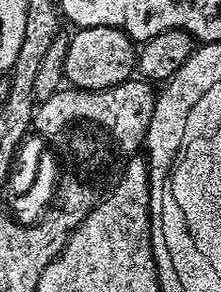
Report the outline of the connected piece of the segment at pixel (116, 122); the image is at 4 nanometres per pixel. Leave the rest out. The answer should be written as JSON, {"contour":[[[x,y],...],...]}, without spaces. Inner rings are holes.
{"contour":[[[133,76],[127,82],[105,90],[62,88],[58,92],[54,92],[54,96],[50,96],[50,100],[37,105],[30,126],[33,131],[41,132],[44,129],[61,127],[61,123],[76,118],[76,115],[85,115],[88,118],[99,119],[100,122],[111,126],[113,134],[120,138],[125,149],[139,151],[144,146],[144,137],[148,135],[157,95],[157,87],[139,76]]]}

